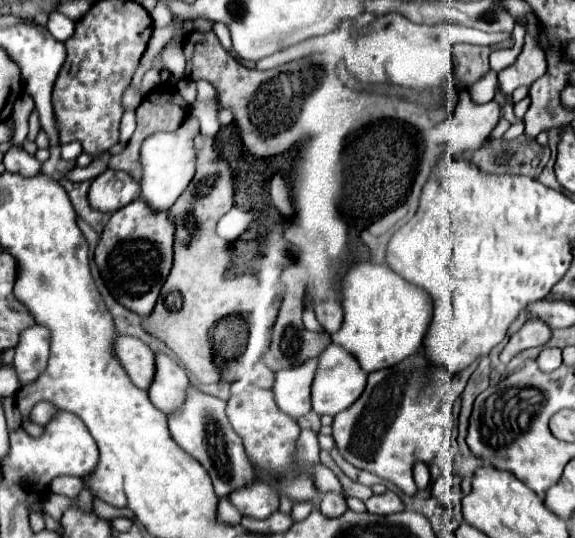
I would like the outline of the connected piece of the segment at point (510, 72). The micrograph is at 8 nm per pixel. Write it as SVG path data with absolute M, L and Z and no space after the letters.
M525 36L525 44L517 60L499 72L499 86L497 90L505 96L511 96L519 86L531 86L537 78L547 72L547 60L543 50L531 36Z

